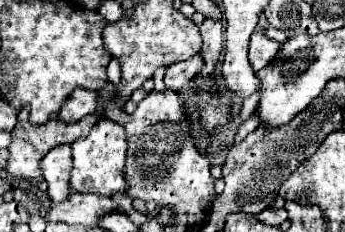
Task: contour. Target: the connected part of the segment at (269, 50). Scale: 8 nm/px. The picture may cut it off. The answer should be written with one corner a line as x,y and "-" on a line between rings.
254,33
250,39
250,63
254,71
260,71
270,61
274,61
278,49
280,49
278,41
268,39
264,33

